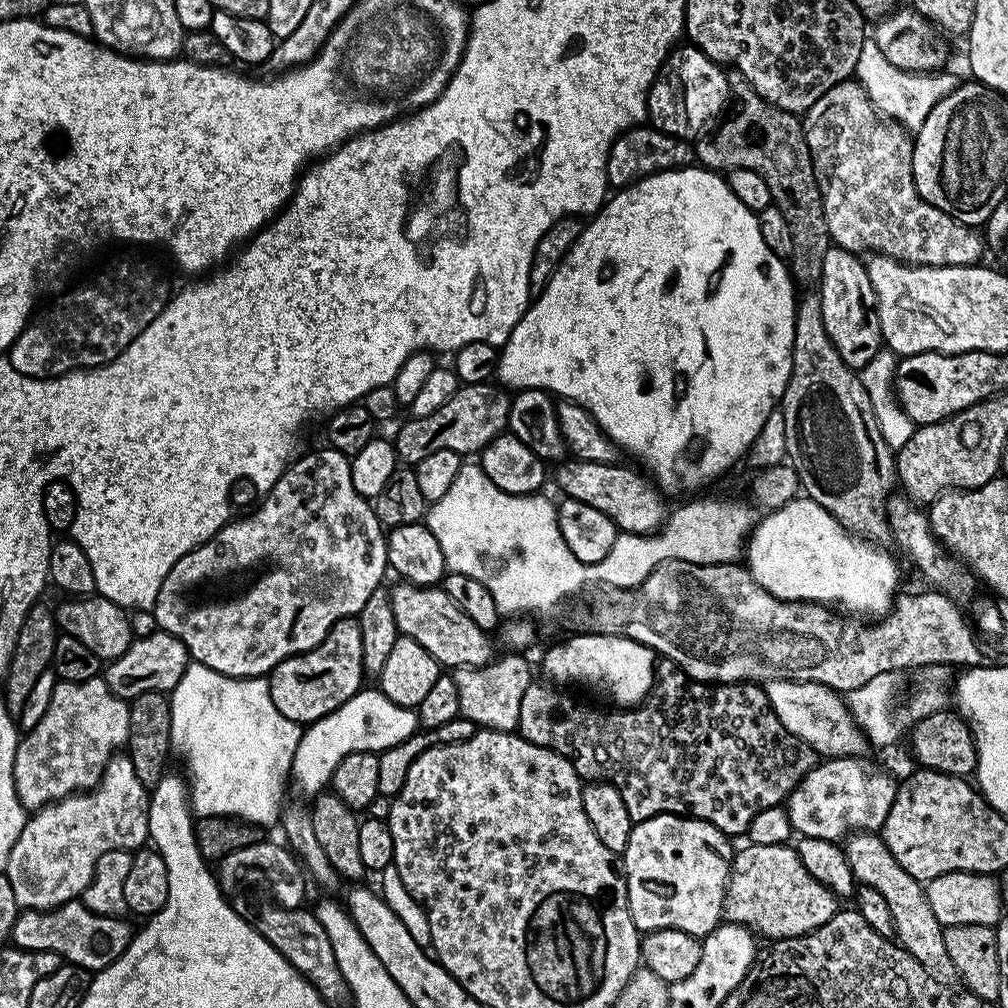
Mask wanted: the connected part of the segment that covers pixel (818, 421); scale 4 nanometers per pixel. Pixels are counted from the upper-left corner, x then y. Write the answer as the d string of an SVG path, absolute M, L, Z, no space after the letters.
M808 290L805 292L808 293L805 296L803 293L796 302L794 346L792 347L792 373L786 382L784 396L780 399L778 405L778 411L782 413L786 422L786 453L790 457L790 462L794 466L794 470L798 474L800 487L807 499L818 502L818 506L822 506L828 511L852 535L859 536L861 540L869 542L884 542L880 540L888 540L890 536L890 529L888 527L888 498L893 495L894 489L898 484L894 449L886 446L886 438L882 438L882 434L878 430L878 418L874 418L874 406L870 406L870 394L866 394L866 386L862 386L857 369L846 366L846 362L842 362L842 354L838 354L838 350L834 350L834 342L830 342L830 334L826 334L826 322L822 322L822 302L820 301L819 291Z

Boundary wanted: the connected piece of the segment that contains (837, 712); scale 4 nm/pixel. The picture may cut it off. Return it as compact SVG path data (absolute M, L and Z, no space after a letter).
M769 679L766 684L768 701L778 714L778 722L790 734L803 740L805 744L818 754L827 754L829 757L854 756L863 757L863 752L870 748L863 732L856 724L856 719L848 709L845 697L825 684L815 684L809 680L777 680Z

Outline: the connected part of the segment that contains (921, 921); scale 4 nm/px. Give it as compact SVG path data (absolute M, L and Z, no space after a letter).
M853 832L843 841L842 847L846 862L850 862L853 881L878 890L878 894L886 898L886 906L890 906L892 931L900 947L906 949L938 982L951 985L957 979L957 974L950 962L950 954L946 954L944 928L938 918L934 918L930 902L926 902L925 885L906 874L902 866L898 866L898 858L890 854L883 835L874 832Z

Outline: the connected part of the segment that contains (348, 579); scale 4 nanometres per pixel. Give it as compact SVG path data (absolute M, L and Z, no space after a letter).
M323 447L317 452L308 452L304 457L301 455L293 459L282 474L282 478L278 478L276 485L259 501L255 510L241 515L244 516L241 520L233 519L225 524L215 536L182 557L170 570L170 574L166 574L162 582L162 590L158 590L154 609L159 631L169 632L174 638L182 641L189 657L195 663L210 666L210 670L221 672L223 676L267 677L286 658L297 656L306 650L314 650L314 646L318 646L318 642L326 638L334 622L359 617L362 606L366 606L366 598L370 598L370 594L374 594L374 590L381 587L383 580L380 579L383 578L384 572L389 571L386 529L376 517L376 509L370 503L369 497L358 494L358 490L354 490L354 478L350 478L351 459L341 454L337 448Z

